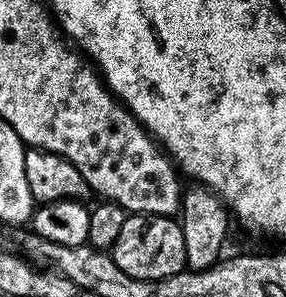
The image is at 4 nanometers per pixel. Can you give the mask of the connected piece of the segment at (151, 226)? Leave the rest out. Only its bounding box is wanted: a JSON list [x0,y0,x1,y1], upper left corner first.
[109,214,185,279]

